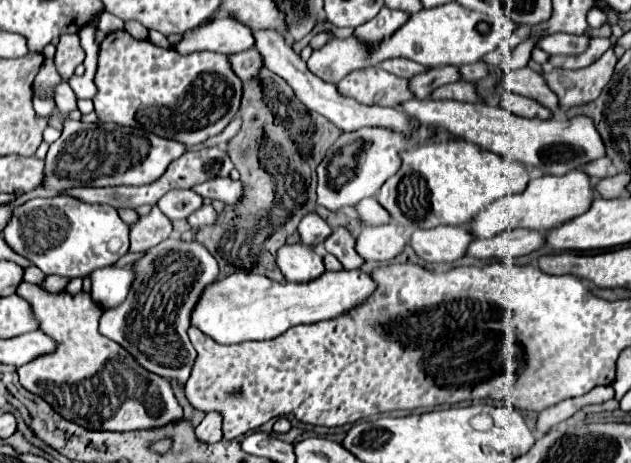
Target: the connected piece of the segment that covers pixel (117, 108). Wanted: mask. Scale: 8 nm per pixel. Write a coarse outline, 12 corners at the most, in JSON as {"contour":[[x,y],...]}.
{"contour":[[127,31],[101,41],[101,121],[187,147],[219,135],[243,81],[225,55]]}

